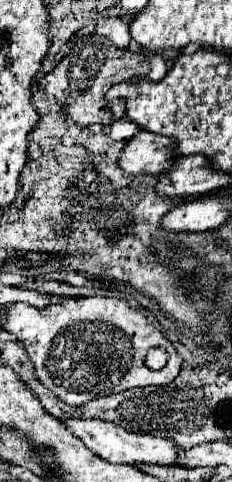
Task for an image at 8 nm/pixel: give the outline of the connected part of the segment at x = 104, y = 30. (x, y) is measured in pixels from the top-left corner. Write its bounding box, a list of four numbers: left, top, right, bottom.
[97,16,131,50]

